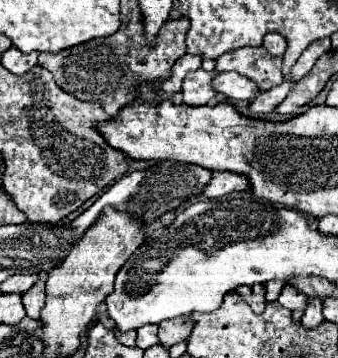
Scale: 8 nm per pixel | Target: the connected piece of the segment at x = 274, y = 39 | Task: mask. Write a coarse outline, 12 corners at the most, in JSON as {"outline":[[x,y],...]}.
{"outline":[[278,33],[264,35],[262,47],[272,57],[282,57],[286,39]]}

